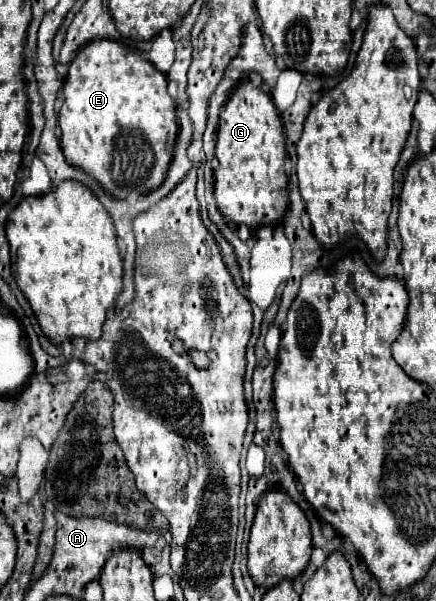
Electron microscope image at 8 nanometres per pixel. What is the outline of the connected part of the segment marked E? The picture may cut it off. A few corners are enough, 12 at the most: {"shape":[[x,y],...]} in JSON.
{"shape":[[115,39],[61,89],[61,147],[111,195],[165,179],[167,77]]}

